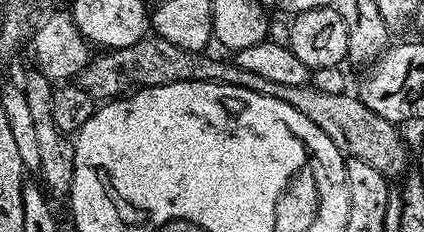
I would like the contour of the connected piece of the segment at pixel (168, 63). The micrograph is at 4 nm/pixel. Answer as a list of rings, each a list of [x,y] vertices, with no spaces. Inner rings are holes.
[[[147,35],[131,47],[107,50],[91,60],[88,68],[79,77],[79,84],[92,94],[96,101],[113,100],[134,88],[167,85],[172,82],[220,82],[222,85],[244,87],[257,94],[280,99],[289,106],[296,107],[304,119],[312,119],[332,143],[347,158],[355,157],[376,167],[388,179],[401,178],[407,172],[406,145],[398,134],[395,122],[376,115],[359,96],[349,92],[324,93],[311,84],[285,86],[284,83],[269,82],[261,75],[247,71],[233,61],[218,59],[207,52],[192,52],[182,49],[157,35]]]

